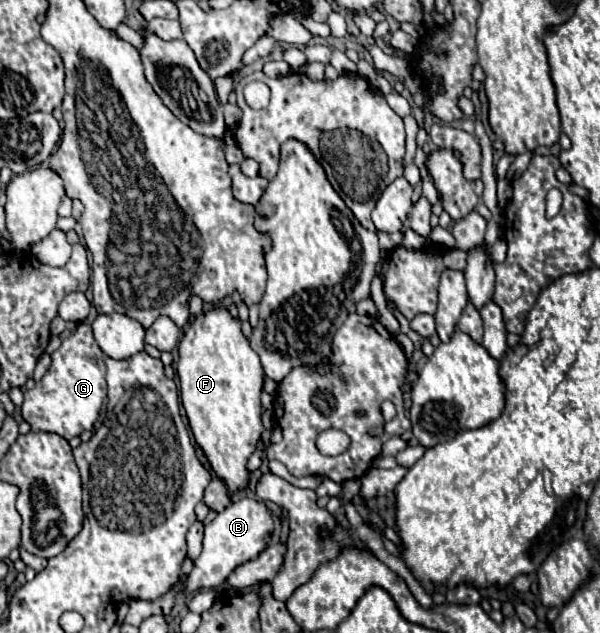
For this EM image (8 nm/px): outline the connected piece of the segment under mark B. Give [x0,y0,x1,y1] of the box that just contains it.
[183,497,273,595]

